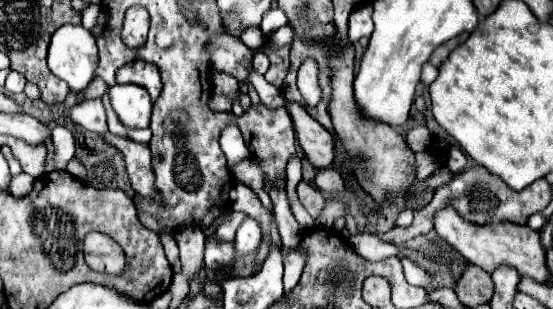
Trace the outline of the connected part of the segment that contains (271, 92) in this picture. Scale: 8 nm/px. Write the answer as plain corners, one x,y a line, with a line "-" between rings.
252,60
248,62
248,76
250,76
248,82
256,88
262,104
266,104
268,108
280,108
280,106
284,106
286,100
280,96
280,90
274,88
272,84
268,84
268,82
264,80
264,76
258,74
258,72
252,68

